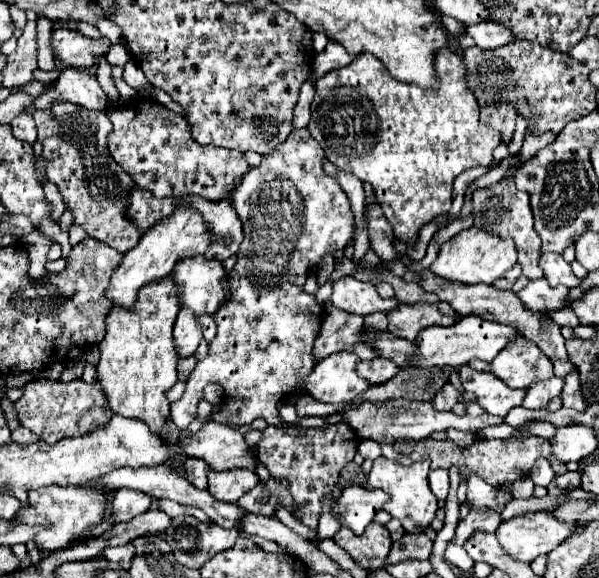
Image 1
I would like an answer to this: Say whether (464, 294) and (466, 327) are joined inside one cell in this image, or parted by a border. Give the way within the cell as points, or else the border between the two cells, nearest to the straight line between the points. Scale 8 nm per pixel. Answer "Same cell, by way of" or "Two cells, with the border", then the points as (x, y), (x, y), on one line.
Two cells, with the border (460, 317), (475, 315), (486, 319), (491, 319), (492, 321), (507, 323), (511, 326), (514, 326), (520, 335)

